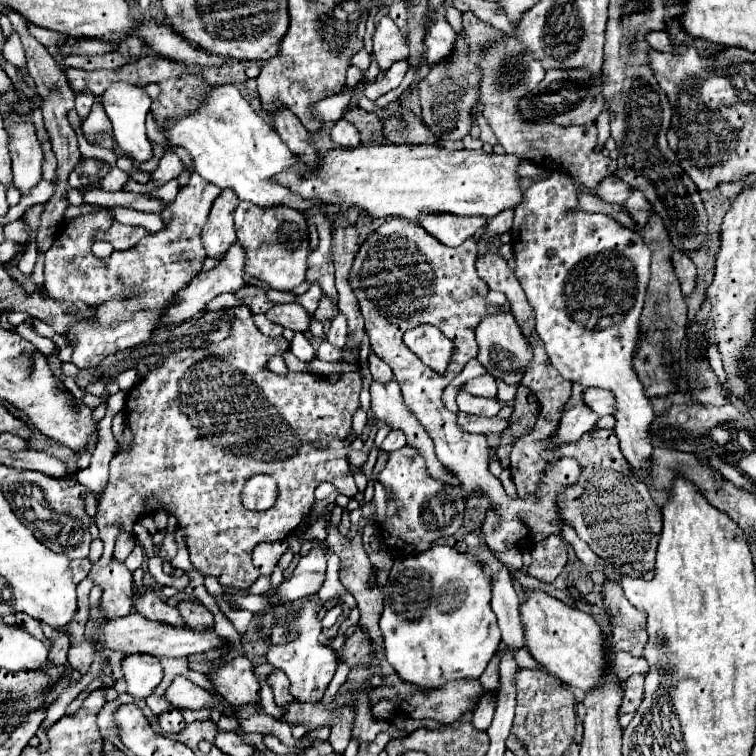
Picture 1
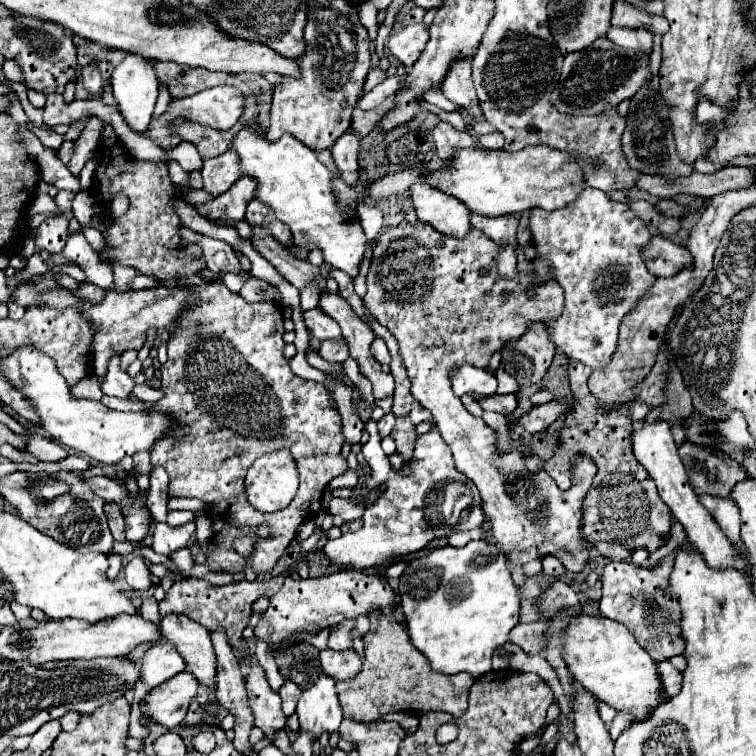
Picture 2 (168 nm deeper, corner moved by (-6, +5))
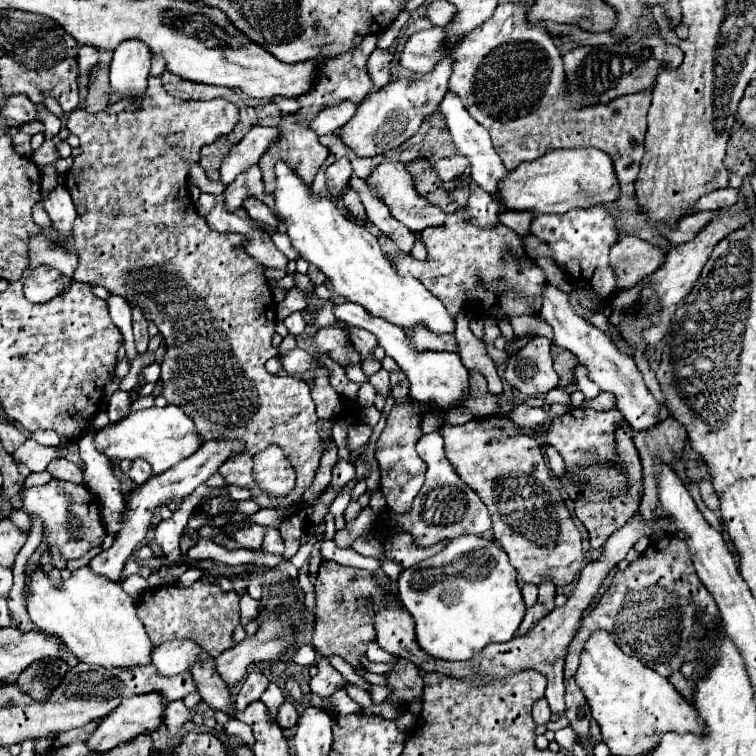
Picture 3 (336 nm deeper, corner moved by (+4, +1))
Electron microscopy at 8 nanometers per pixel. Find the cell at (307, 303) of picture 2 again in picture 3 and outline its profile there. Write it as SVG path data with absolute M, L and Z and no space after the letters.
M292 313L290 317L284 319L284 325L288 329L290 335L300 335L304 331L304 319L302 319L302 313Z

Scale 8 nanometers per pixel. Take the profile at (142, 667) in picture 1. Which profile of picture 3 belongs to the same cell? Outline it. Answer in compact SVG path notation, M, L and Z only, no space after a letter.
M172 639L152 651L152 663L162 675L178 675L188 671L200 653L200 645L192 639Z

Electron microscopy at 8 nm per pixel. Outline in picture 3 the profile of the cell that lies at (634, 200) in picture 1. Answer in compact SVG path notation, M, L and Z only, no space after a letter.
M718 189L704 195L696 205L694 211L718 211L722 207L730 207L738 201L738 189Z

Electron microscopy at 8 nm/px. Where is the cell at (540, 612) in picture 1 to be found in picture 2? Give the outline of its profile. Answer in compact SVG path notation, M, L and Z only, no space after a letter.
M588 613L574 615L562 631L562 651L574 679L596 699L612 705L616 711L632 711L632 721L648 717L650 711L664 699L660 695L656 661L640 647L622 623Z

